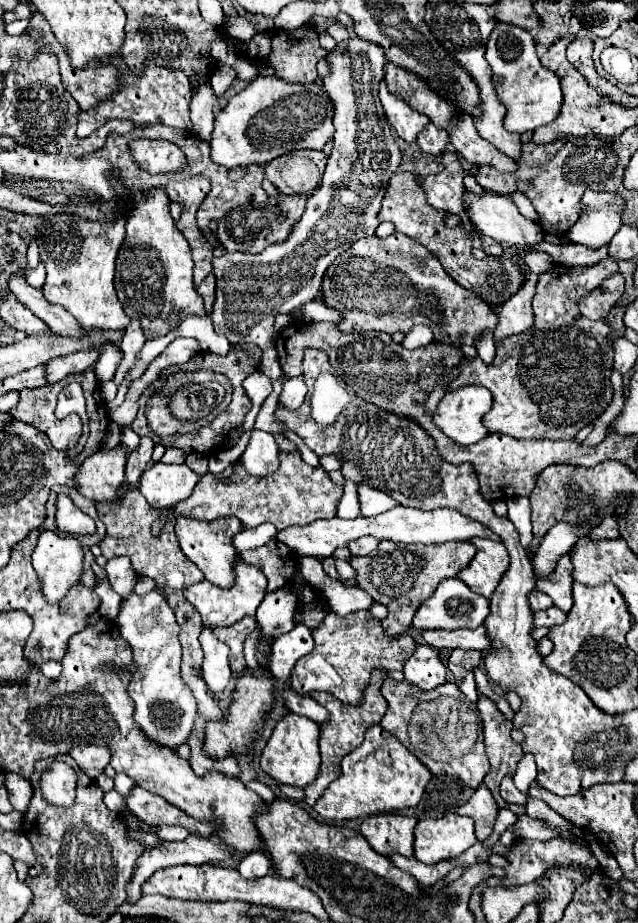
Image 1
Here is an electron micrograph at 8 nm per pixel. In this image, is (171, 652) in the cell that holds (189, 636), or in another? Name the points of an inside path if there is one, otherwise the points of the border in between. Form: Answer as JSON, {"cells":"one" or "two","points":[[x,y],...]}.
{"cells":"two","points":[[158,592],[175,613],[177,624],[180,626],[178,637],[182,648],[181,676],[185,684],[191,689],[196,701]]}

